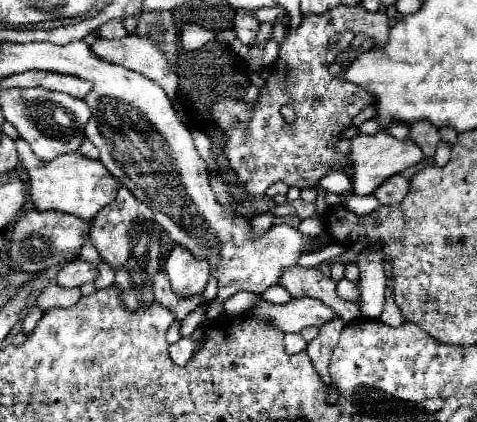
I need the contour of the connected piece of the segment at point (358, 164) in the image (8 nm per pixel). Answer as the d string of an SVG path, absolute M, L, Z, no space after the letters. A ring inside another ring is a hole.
M359 134L355 138L351 138L351 150L349 150L349 158L351 158L351 168L353 168L353 190L355 194L373 194L381 182L385 182L387 178L391 178L393 174L403 172L405 168L421 162L423 154L421 148L409 138L407 140L397 140L391 134L375 134L375 136L365 136Z

